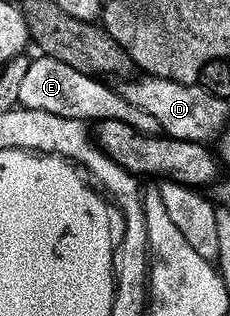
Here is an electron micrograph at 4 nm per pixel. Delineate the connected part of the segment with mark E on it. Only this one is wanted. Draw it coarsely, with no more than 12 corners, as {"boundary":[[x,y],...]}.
{"boundary":[[34,56],[17,105],[96,123],[161,133],[100,76]]}

